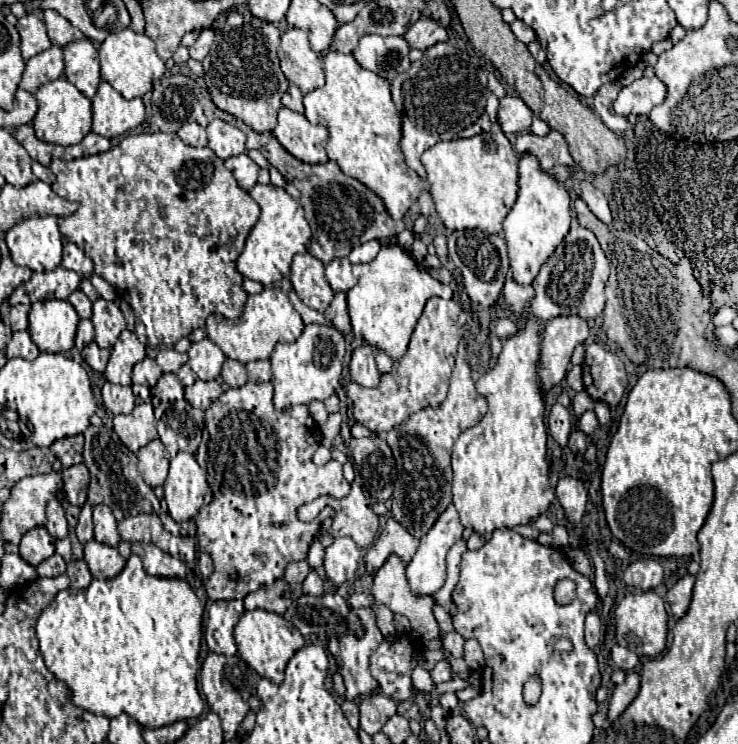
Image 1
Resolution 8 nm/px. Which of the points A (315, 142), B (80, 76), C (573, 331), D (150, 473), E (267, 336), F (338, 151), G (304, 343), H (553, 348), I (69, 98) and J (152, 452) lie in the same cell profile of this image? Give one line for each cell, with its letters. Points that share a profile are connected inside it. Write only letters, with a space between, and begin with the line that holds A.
A
B
C H
D J
E
F
G
I

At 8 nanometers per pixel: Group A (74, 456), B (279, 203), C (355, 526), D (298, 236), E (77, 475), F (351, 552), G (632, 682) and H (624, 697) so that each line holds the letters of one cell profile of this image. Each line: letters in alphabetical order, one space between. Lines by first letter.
A
B D
C
E
F
G H

